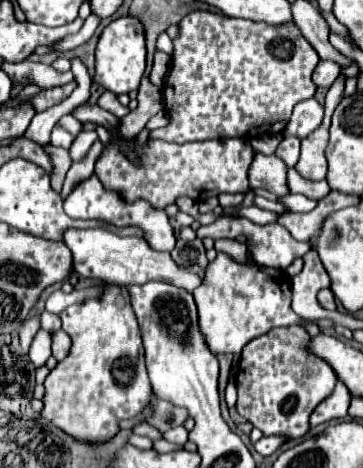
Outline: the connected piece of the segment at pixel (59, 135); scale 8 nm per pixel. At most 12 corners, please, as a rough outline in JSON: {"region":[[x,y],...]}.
{"region":[[64,128],[50,134],[52,146],[70,148],[74,136]]}

